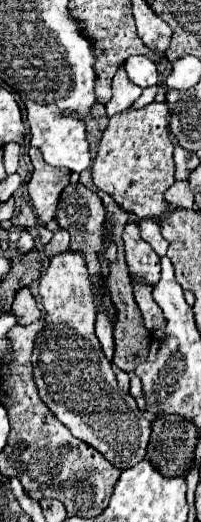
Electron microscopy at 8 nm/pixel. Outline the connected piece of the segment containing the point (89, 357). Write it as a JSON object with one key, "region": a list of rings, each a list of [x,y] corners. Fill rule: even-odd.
{"region":[[[65,251],[51,259],[45,275],[39,279],[39,297],[43,305],[45,329],[35,339],[35,353],[31,357],[33,363],[33,381],[39,389],[41,401],[49,407],[49,411],[81,441],[95,447],[109,459],[117,469],[127,469],[143,461],[149,435],[151,421],[137,409],[137,403],[131,395],[125,395],[115,379],[115,371],[101,351],[99,339],[95,337],[95,303],[93,289],[89,283],[89,275],[85,269],[83,255]]]}

